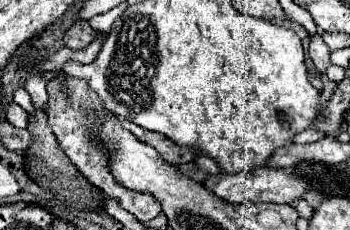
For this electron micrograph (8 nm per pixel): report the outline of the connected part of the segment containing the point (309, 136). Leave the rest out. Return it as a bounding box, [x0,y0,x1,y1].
[294,129,326,143]

